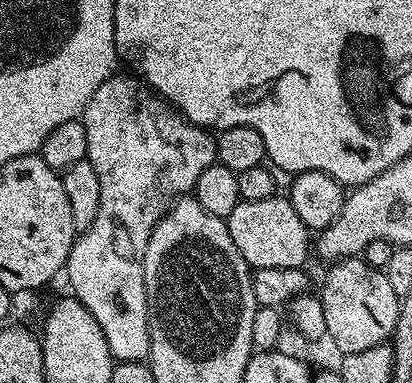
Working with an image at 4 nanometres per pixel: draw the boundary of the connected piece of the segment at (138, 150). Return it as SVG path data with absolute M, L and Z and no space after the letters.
M134 76L118 77L104 80L104 84L92 92L92 100L88 100L86 113L80 119L88 132L86 157L92 168L96 168L96 176L100 180L100 208L90 227L75 237L64 267L64 278L74 289L71 290L73 297L79 298L84 308L96 316L96 324L100 324L114 359L119 362L146 362L150 356L150 329L142 267L144 248L148 248L148 240L166 211L179 198L193 191L204 168L215 165L216 144L215 135L207 127L188 121L145 82Z

